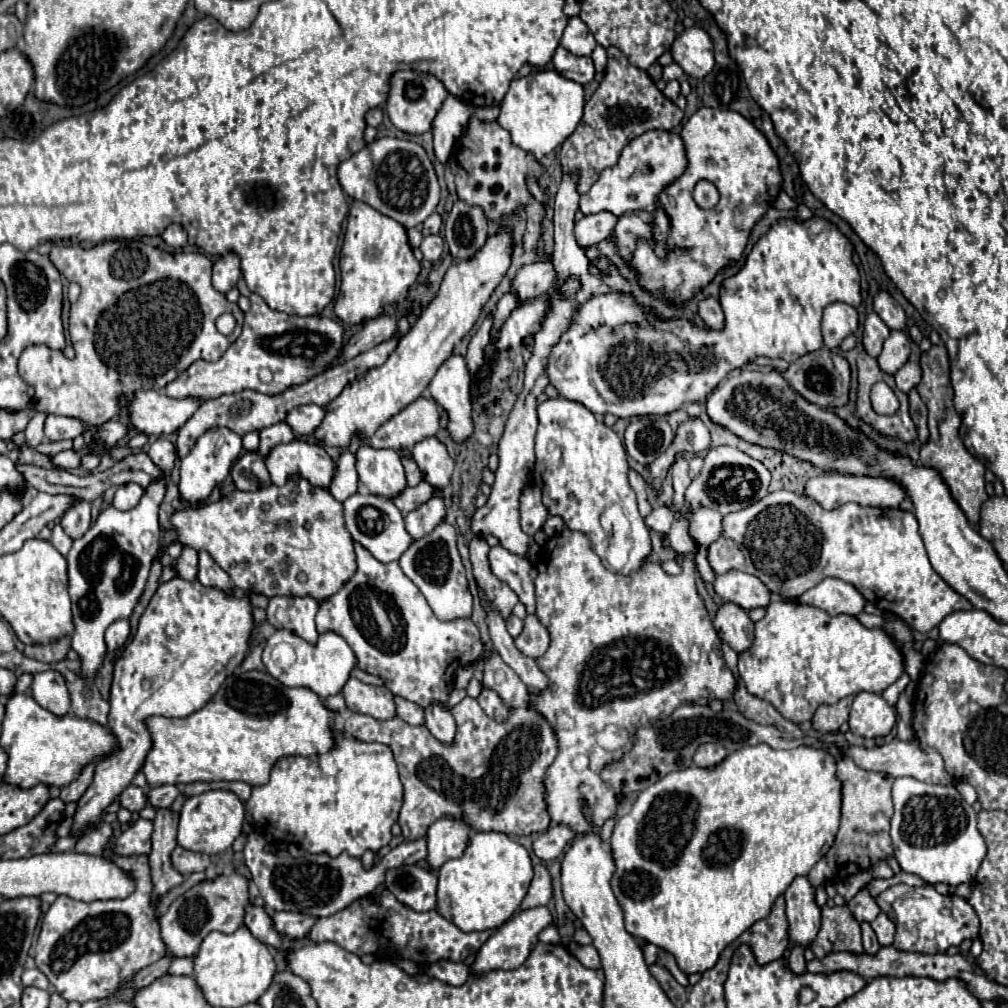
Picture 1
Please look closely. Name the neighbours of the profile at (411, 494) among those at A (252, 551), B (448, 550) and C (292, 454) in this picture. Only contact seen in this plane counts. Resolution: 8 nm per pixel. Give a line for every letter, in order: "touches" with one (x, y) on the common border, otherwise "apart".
A: apart
B: apart
C: apart

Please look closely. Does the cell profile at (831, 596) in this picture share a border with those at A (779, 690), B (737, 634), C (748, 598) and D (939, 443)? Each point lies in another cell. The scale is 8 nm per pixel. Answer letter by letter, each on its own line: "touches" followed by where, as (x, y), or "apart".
A: touches (825, 610)
B: apart
C: apart
D: apart

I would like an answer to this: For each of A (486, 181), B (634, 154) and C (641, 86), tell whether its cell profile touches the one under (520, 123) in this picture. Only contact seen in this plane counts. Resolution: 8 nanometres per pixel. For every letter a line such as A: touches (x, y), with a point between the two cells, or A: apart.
A: touches (513, 143)
B: apart
C: touches (575, 126)

